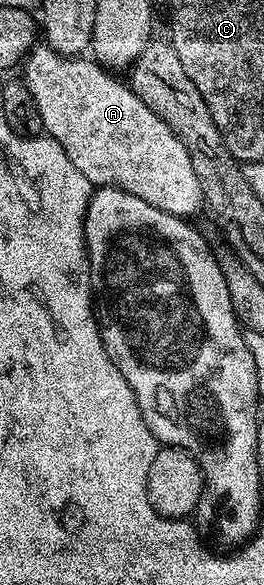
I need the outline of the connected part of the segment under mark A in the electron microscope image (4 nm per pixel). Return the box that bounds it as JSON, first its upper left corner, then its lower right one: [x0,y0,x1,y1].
[21,43,204,219]

